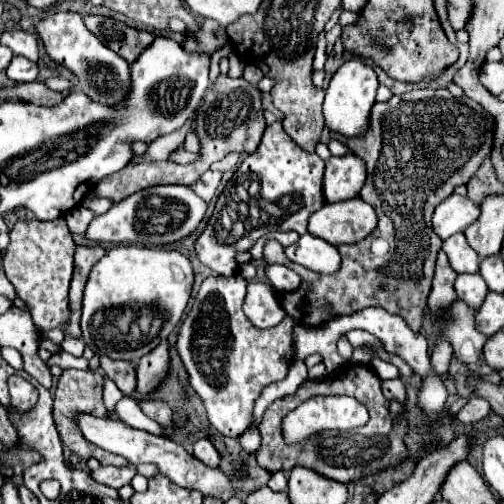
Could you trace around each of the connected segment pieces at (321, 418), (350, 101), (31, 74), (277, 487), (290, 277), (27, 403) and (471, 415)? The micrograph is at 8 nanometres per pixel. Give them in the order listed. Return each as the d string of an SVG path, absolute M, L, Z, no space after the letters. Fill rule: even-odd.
M316 396L316 398L310 398L308 402L302 402L296 410L286 414L286 418L282 422L282 434L284 434L284 442L296 444L296 442L306 442L312 434L318 434L324 430L358 428L366 424L368 419L368 410L364 404L356 402L356 398L350 398L350 396Z
M348 60L344 62L338 72L332 76L330 86L324 98L324 122L330 132L338 132L346 138L358 138L360 134L368 132L368 112L376 102L378 78L374 70L364 64L362 60Z
M14 56L8 70L6 70L8 78L22 84L22 82L34 82L38 76L38 66L34 62L30 62L24 56Z
M274 472L270 482L268 482L268 488L272 488L274 492L284 492L286 490L286 480L288 480L288 472Z
M268 264L266 278L270 280L270 284L276 290L282 290L282 292L290 292L290 290L296 290L300 286L300 276L282 264Z
M11 376L8 378L7 383L11 406L14 410L25 412L35 406L38 400L38 392L26 378L22 380L18 376Z
M474 396L474 398L470 398L470 400L464 404L464 408L458 412L458 418L460 418L460 422L464 422L464 424L474 424L474 422L484 420L484 418L490 414L490 410L492 410L492 408L488 406L488 400Z

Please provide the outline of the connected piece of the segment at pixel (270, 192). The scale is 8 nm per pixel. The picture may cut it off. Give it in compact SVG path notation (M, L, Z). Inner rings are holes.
M280 122L266 126L260 146L256 152L248 154L228 180L224 192L218 196L214 214L210 216L202 236L196 240L196 254L200 262L220 276L232 276L238 268L234 254L238 250L250 250L266 232L294 230L304 234L310 214L324 206L322 174L324 160L318 154L306 154L300 146L296 146Z

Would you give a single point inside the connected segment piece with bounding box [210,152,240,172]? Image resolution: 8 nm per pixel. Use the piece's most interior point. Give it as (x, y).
(231, 160)

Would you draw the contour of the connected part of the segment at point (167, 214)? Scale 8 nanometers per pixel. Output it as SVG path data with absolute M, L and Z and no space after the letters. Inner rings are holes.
M152 186L114 204L106 214L96 216L88 226L86 238L94 242L128 242L146 248L164 246L190 236L200 226L206 208L206 202L190 186Z

